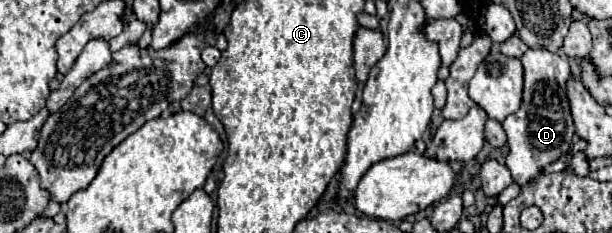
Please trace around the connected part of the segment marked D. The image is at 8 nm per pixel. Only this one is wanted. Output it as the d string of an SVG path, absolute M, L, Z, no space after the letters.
M528 50L520 58L524 64L524 98L516 114L510 114L502 126L508 136L506 168L518 186L534 182L544 166L556 162L572 146L574 122L566 98L566 80L570 78L568 60L548 50Z

